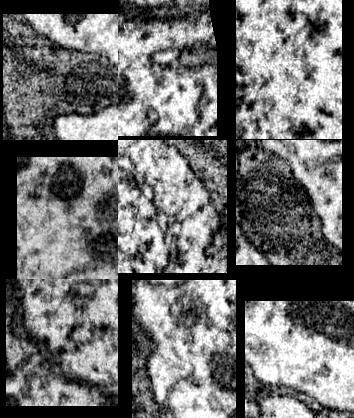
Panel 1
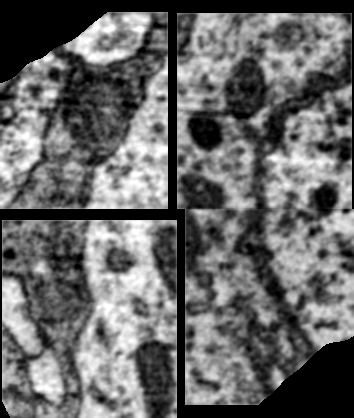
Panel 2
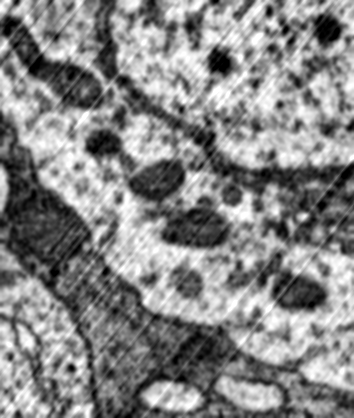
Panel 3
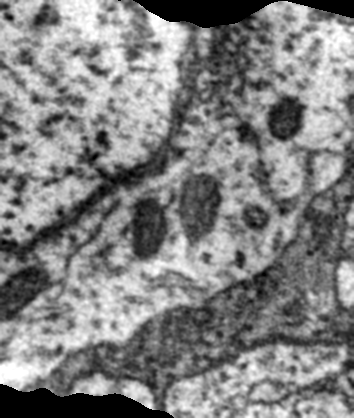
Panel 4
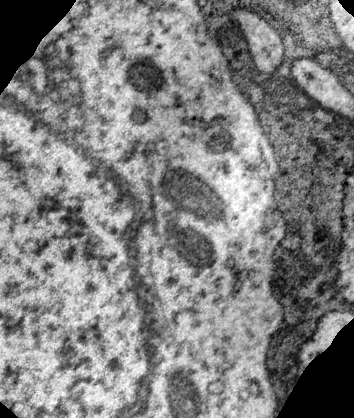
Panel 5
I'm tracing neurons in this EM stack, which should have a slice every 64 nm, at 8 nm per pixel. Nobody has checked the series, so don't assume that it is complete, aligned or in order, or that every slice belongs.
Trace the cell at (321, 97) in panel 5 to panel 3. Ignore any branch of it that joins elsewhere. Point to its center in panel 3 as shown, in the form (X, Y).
(167, 396)

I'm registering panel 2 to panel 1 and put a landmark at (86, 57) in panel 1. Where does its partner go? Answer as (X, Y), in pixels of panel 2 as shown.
(86, 288)

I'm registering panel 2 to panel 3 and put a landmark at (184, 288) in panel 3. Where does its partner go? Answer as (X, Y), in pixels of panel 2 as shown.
(110, 259)

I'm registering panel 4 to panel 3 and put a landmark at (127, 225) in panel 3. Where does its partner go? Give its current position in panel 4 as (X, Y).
(180, 261)

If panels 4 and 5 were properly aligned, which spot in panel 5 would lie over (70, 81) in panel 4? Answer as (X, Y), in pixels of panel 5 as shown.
(16, 249)

